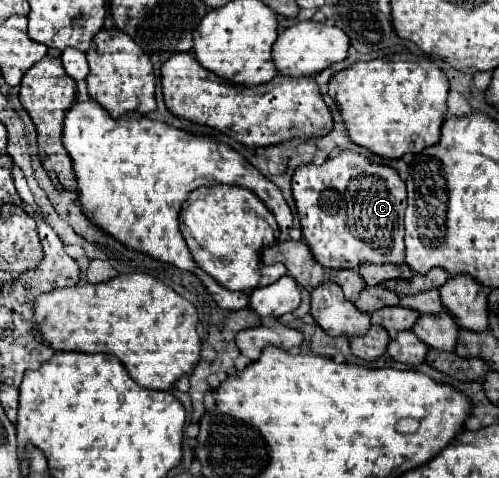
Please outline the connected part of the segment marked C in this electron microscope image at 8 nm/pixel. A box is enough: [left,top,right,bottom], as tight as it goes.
[292,151,406,269]

